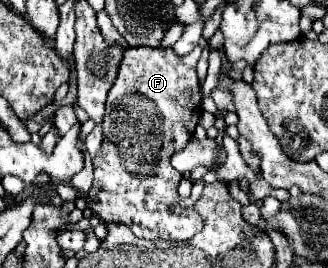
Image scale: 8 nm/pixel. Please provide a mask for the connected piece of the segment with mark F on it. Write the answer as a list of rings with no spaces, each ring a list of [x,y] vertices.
[[[197,46],[191,54],[179,58],[171,48],[125,50],[117,80],[109,90],[109,98],[105,104],[105,116],[101,122],[103,142],[97,156],[93,158],[95,178],[93,178],[93,188],[89,192],[89,206],[105,224],[119,222],[129,226],[139,238],[167,240],[167,242],[189,240],[191,236],[195,236],[195,232],[201,230],[203,220],[195,212],[195,208],[179,204],[183,198],[179,196],[177,186],[183,176],[171,166],[171,156],[187,146],[203,114],[201,88],[195,72],[201,52],[203,48]]]

